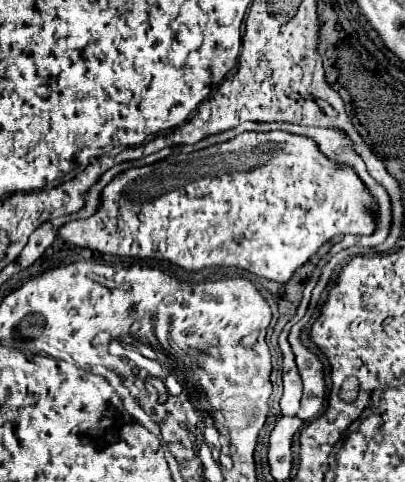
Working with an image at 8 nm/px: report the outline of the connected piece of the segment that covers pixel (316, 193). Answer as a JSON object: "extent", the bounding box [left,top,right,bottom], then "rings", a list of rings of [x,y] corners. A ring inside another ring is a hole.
{"extent":[59,131,377,283],"rings":[[[269,131],[269,133],[241,133],[225,143],[215,143],[211,147],[205,147],[195,153],[177,153],[169,155],[167,159],[161,159],[153,165],[145,167],[131,167],[125,173],[119,173],[109,181],[109,185],[101,191],[101,209],[93,213],[93,217],[87,219],[73,219],[65,223],[59,229],[59,237],[77,245],[77,247],[87,247],[91,251],[107,253],[107,255],[119,255],[119,257],[139,257],[139,259],[161,259],[169,261],[173,265],[179,265],[187,271],[197,271],[197,259],[199,259],[199,269],[207,267],[241,267],[249,273],[255,273],[257,277],[271,279],[277,283],[287,283],[291,275],[305,265],[323,243],[331,241],[333,237],[339,235],[369,235],[377,229],[377,205],[373,205],[373,195],[369,189],[365,189],[365,183],[353,173],[353,167],[341,165],[329,157],[325,157],[319,149],[317,143],[305,135],[293,135],[287,131]]]}

